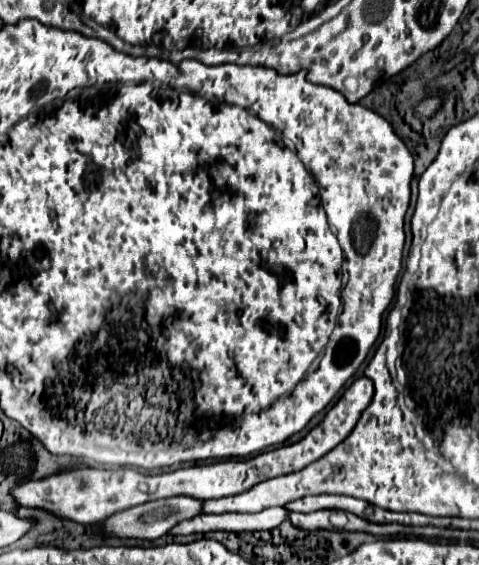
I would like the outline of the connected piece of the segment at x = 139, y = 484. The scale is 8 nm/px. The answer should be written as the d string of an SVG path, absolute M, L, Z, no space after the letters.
M356 378L340 396L340 400L326 412L324 420L314 426L302 440L294 444L280 446L276 450L258 454L250 460L228 460L218 462L210 466L192 466L192 468L180 468L174 472L164 474L140 474L134 468L118 468L118 470L74 470L74 472L60 472L56 476L48 476L44 480L30 480L28 484L22 484L16 488L16 502L26 508L44 508L48 512L54 512L62 518L70 518L80 524L94 524L102 522L108 516L122 512L126 508L144 504L148 500L160 500L170 496L194 496L202 500L210 498L222 498L222 496L234 496L250 490L254 484L286 476L292 472L298 472L312 464L314 460L328 454L334 446L338 446L356 426L362 410L370 404L374 394L374 386L368 378Z

